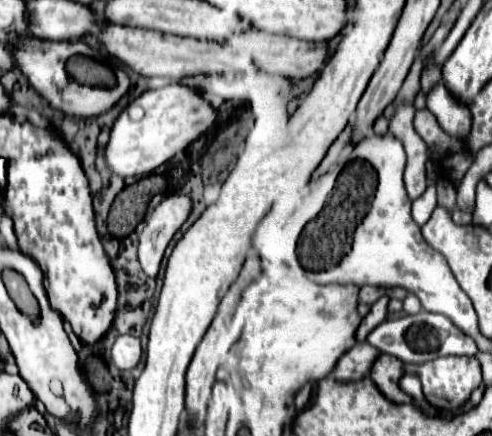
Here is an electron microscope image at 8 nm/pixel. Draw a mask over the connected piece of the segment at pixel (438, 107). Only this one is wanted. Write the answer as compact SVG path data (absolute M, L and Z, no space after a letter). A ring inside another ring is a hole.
M442 81L428 95L426 107L438 117L438 123L450 137L466 137L466 133L470 133L470 111L448 93Z

